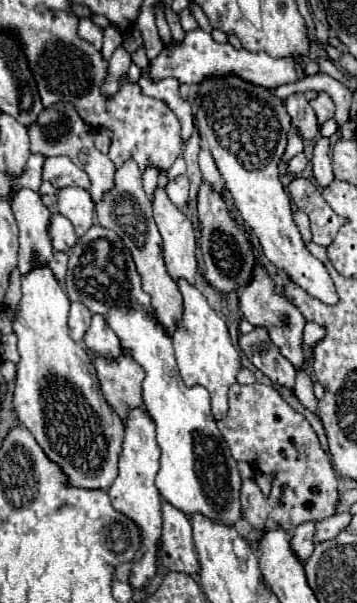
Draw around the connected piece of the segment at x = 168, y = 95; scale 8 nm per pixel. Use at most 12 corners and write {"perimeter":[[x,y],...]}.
{"perimeter":[[142,76],[144,94],[164,100],[182,124],[182,138],[192,134],[192,110],[180,96],[178,80],[152,83]]}

